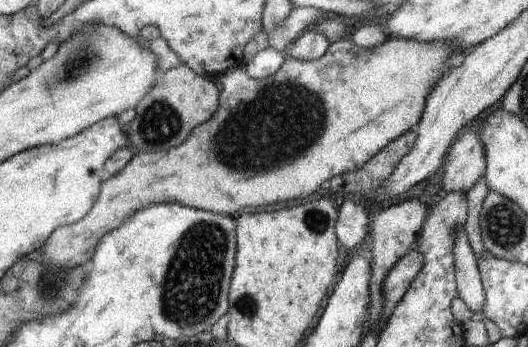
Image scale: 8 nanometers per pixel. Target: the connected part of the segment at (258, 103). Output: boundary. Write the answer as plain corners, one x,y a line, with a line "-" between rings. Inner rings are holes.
389,37
383,41
383,44
375,48
357,46
352,40
341,39
340,41
329,44
328,49
321,58
312,61
300,61
293,57
286,56
285,62
281,68
270,77
261,80
251,78
246,71
246,67
233,67
218,76
218,85
220,88
220,105
217,112
205,123
196,126
187,136
183,144
178,144
177,148
171,147
157,152
139,152
135,151
129,164
118,175
110,179
103,180
98,199
93,208
81,220
72,225
59,227
53,231
53,234
44,244
43,256
39,261
46,265
63,264
61,267
73,268
76,266
88,266
92,260
97,243
103,235
119,228
126,218
134,215
138,210
149,205
159,203
179,203
188,207
193,207
202,211
209,211
220,215
236,217
240,212
272,212
293,208
299,205
311,202
315,199
327,196
325,190
320,186
334,176
344,175
346,172
355,172
359,170
368,160
371,160
375,153
383,150
392,140
403,136
406,132
415,129
419,124
423,109
425,108
426,98
430,95
431,89
441,80
456,63
451,62
452,55
456,52
458,44
455,41
435,41
434,43
422,43
415,39
406,39
401,37

